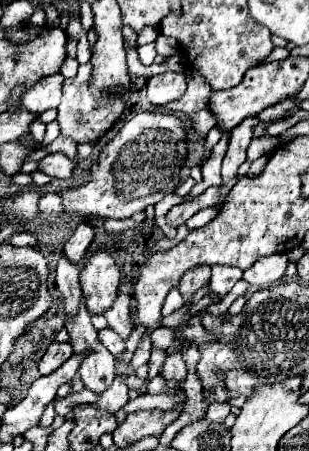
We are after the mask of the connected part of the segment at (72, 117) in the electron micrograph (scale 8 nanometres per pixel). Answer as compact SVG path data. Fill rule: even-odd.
M91 63L79 65L79 73L73 79L65 79L65 87L63 87L63 99L59 105L59 125L61 125L61 133L71 137L77 143L85 143L85 141L95 141L99 137L103 137L115 123L117 119L121 119L125 107L127 107L127 99L131 95L131 89L125 91L125 95L111 99L111 103L105 103L103 107L95 107L95 99L89 93L89 77L91 77Z

